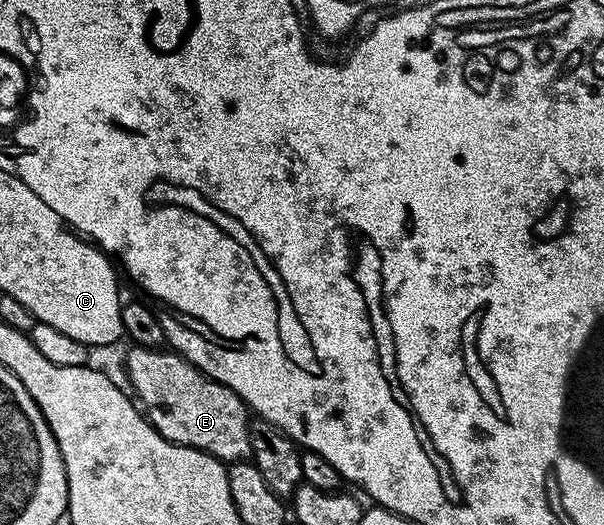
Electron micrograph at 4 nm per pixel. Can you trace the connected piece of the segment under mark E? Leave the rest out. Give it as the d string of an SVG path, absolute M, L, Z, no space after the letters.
M165 347L130 350L125 357L125 373L144 416L159 435L176 445L210 453L222 463L244 461L252 454L251 413L238 393L208 377L202 369L196 369L176 351Z

